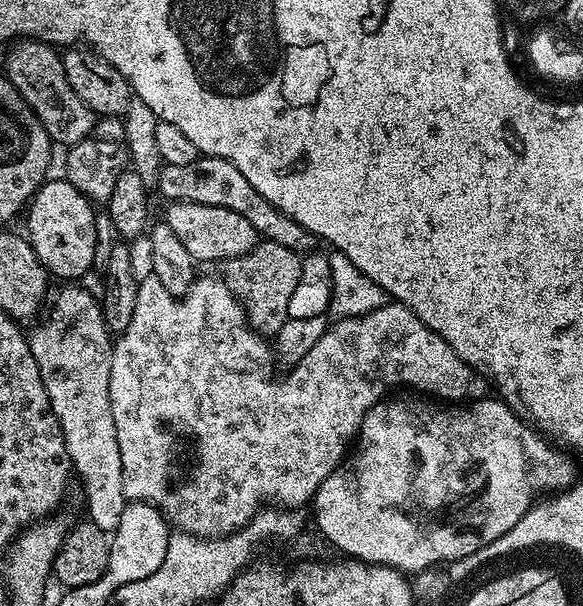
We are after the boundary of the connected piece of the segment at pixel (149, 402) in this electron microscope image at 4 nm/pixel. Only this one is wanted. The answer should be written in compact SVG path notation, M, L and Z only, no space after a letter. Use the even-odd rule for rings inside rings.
M151 275L139 280L136 285L138 301L134 301L134 317L130 325L126 325L124 331L119 332L118 338L112 344L112 360L110 361L110 413L114 413L114 433L118 433L118 453L122 456L122 489L125 500L134 502L152 503L165 516L176 531L185 531L186 534L198 535L202 538L222 538L226 535L241 530L257 510L265 505L279 505L283 508L301 508L315 496L316 490L330 477L335 467L340 466L349 454L348 442L355 440L360 433L360 426L366 417L368 410L385 398L384 387L413 387L413 392L427 393L440 401L468 401L471 399L483 399L489 394L490 384L483 374L473 371L472 366L454 349L427 327L415 313L395 301L385 302L383 307L374 309L365 315L359 315L353 319L340 317L336 324L329 326L324 334L297 363L291 364L289 375L276 379L272 372L274 364L274 351L266 344L265 336L258 334L248 324L248 316L244 313L244 306L230 293L230 289L219 277L212 279L201 278L192 284L187 295L177 297L158 281L156 275ZM176 435L189 435L196 446L196 464L192 467L192 479L184 479L181 483L172 483L172 462L176 455Z

